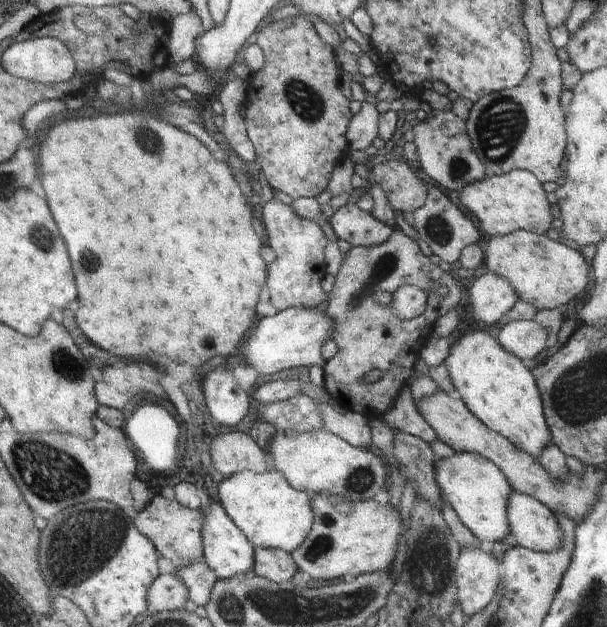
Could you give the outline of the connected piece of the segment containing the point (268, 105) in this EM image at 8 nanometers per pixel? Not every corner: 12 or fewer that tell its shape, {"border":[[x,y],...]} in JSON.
{"border":[[257,33],[243,118],[272,189],[316,199],[348,152],[335,52]]}

